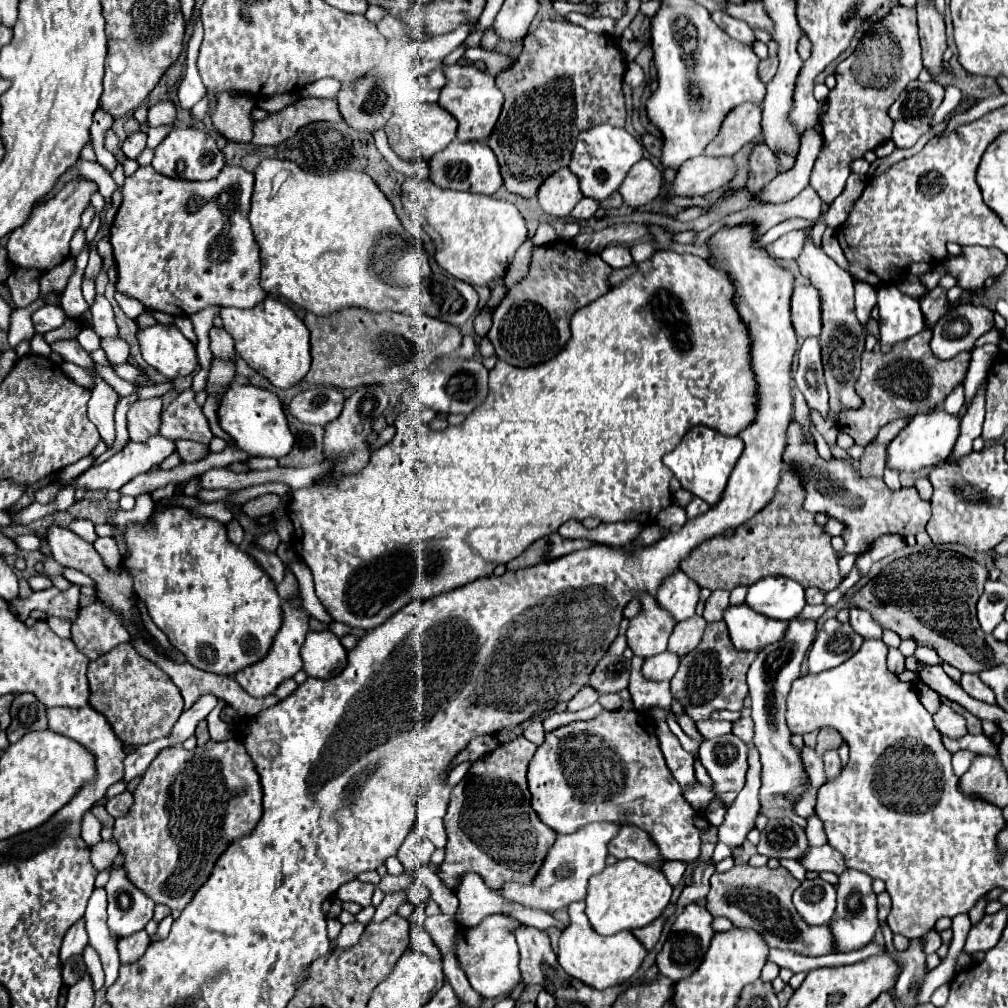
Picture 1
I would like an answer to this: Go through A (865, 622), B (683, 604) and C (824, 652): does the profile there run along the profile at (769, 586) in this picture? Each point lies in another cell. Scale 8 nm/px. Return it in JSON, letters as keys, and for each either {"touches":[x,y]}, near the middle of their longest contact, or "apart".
{"A":"apart","B":"apart","C":"apart"}

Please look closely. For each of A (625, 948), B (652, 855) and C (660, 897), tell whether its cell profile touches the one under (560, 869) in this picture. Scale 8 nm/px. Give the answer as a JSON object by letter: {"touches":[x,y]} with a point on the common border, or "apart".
{"A":{"touches":[576,900]},"B":{"touches":[612,838]},"C":{"touches":[589,879]}}

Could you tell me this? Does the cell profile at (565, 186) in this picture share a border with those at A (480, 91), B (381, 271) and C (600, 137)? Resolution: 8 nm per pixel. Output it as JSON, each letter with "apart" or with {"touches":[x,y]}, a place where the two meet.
{"A":"apart","B":"apart","C":{"touches":[578,180]}}

